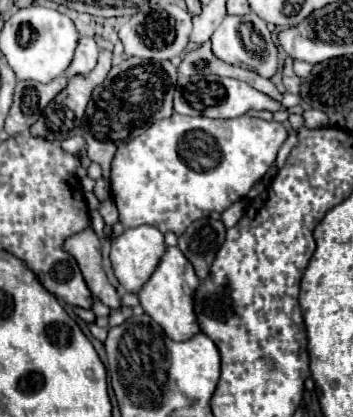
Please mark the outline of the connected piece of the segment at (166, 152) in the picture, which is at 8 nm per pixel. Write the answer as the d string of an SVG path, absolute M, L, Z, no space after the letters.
M172 114L170 118L154 122L144 134L132 136L117 146L116 156L112 160L110 182L112 196L120 212L120 224L124 228L150 224L162 232L174 232L180 236L186 226L190 226L190 222L204 218L210 212L224 212L228 206L244 198L258 180L262 180L262 176L274 164L280 146L288 138L286 128L274 120L266 122L252 116L212 120L196 115L198 114Z

